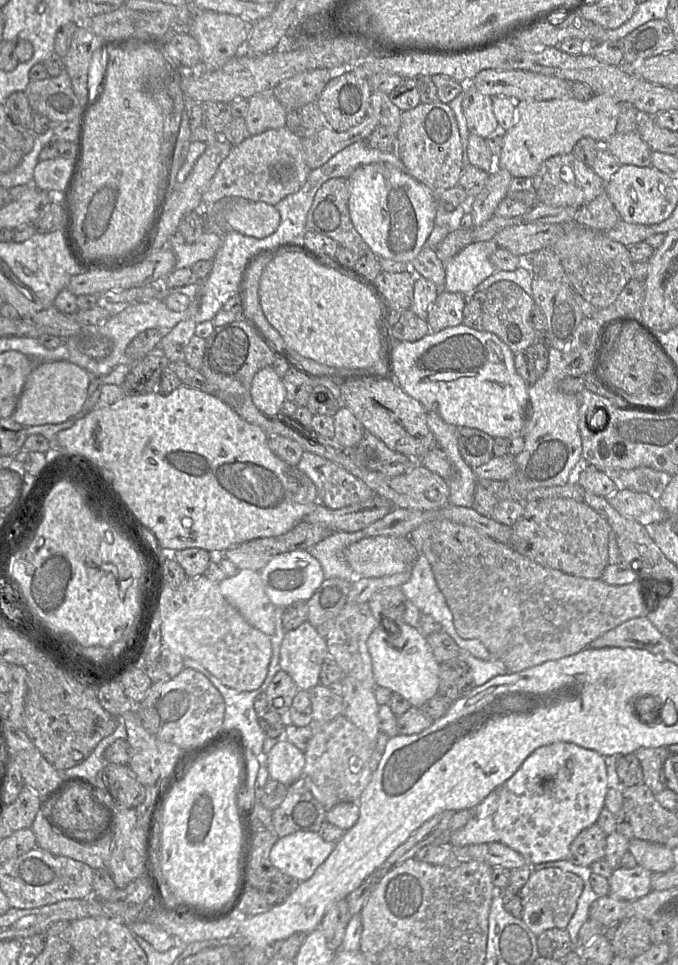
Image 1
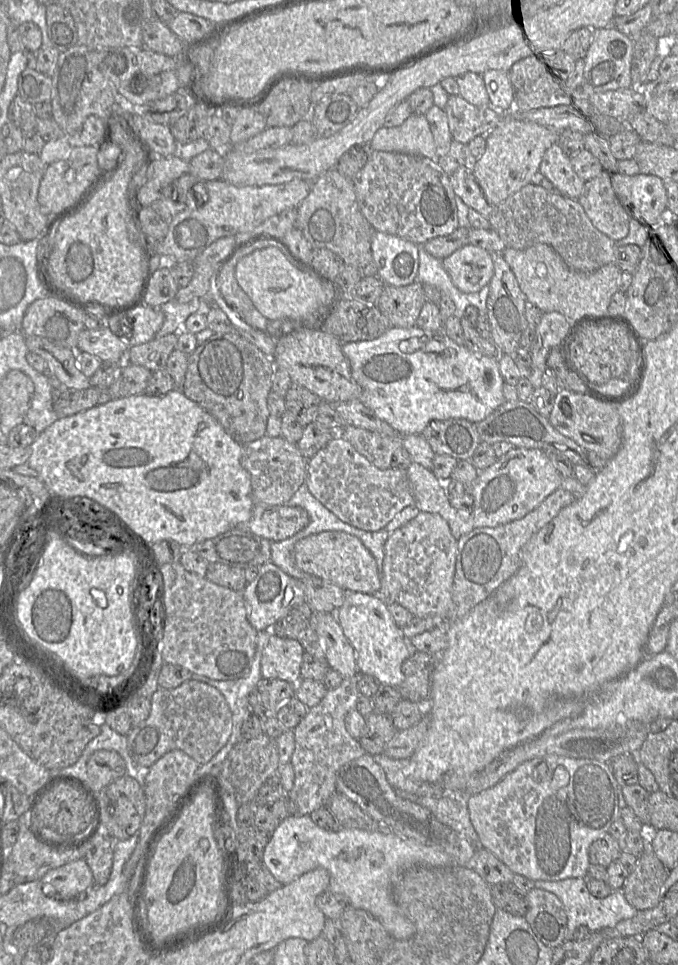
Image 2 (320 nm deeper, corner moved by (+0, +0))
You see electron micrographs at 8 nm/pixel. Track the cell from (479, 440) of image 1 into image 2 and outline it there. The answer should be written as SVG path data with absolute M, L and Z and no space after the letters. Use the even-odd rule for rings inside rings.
M466 419L433 420L421 433L435 454L470 460L481 442L476 424Z

